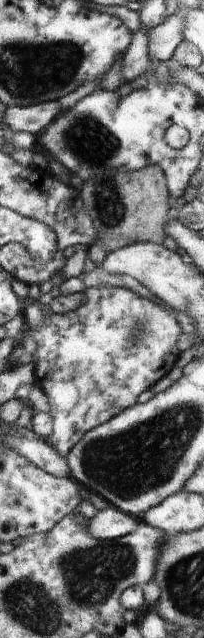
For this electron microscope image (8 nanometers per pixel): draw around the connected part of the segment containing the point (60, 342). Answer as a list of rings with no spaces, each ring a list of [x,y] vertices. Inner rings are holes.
[[[102,285],[102,287],[90,287],[87,288],[82,295],[84,295],[84,303],[82,303],[78,309],[68,311],[68,313],[62,313],[62,315],[54,313],[54,311],[50,311],[48,315],[45,313],[45,317],[37,329],[26,330],[33,336],[37,344],[35,351],[37,360],[34,362],[34,379],[47,395],[50,406],[49,414],[52,417],[53,430],[46,441],[49,445],[52,445],[52,447],[58,451],[58,455],[62,455],[62,457],[65,457],[88,431],[102,425],[105,421],[112,419],[121,411],[136,404],[140,393],[151,389],[162,377],[170,373],[181,353],[178,349],[177,342],[179,336],[182,334],[182,327],[180,327],[180,323],[176,321],[176,317],[174,317],[168,309],[164,309],[162,305],[158,305],[158,303],[154,303],[154,301],[150,301],[150,299],[146,299],[146,297],[140,297],[138,293],[124,289],[124,287],[108,287],[106,285]]]

